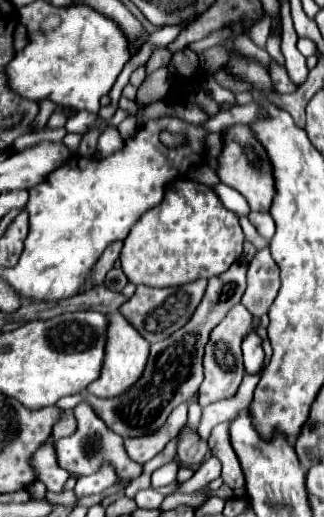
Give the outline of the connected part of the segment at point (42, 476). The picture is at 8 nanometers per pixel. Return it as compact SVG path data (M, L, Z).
M51 435L48 441L34 453L32 457L32 467L38 473L38 479L52 491L62 491L66 479L68 479L68 471L60 469L58 461L56 461L56 451L54 451L54 440Z

